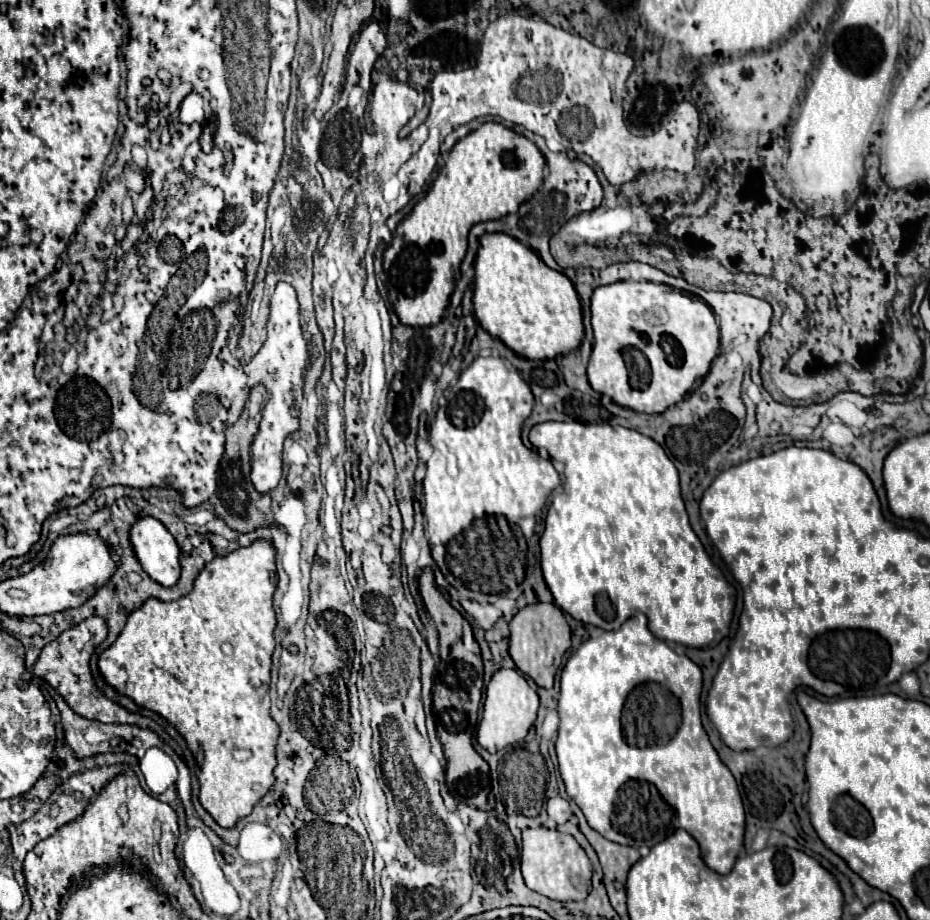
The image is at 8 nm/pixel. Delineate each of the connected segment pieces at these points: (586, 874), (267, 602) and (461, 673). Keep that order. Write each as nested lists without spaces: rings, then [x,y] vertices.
[[[527,828],[521,844],[521,872],[527,888],[559,902],[585,900],[591,890],[591,862],[571,834],[549,828]]]
[[[267,542],[213,558],[195,578],[193,590],[173,602],[147,600],[125,622],[117,640],[99,656],[99,672],[107,686],[133,696],[137,706],[163,716],[187,742],[199,760],[199,802],[221,828],[233,828],[237,818],[251,814],[253,806],[273,786],[275,742],[279,728],[269,716],[269,670],[275,648],[273,592],[277,586],[275,550]]]
[[[433,578],[421,580],[419,588],[425,608],[431,614],[437,632],[439,632],[439,664],[437,674],[433,682],[433,720],[437,728],[437,736],[443,744],[443,752],[447,758],[447,770],[445,780],[449,792],[463,804],[487,810],[487,796],[491,792],[489,782],[489,766],[487,762],[475,752],[471,744],[473,730],[477,726],[477,712],[481,702],[481,690],[483,690],[483,662],[481,662],[481,650],[473,638],[471,626],[463,616],[457,612],[457,622],[451,622],[455,618],[451,604],[441,596],[437,590]]]

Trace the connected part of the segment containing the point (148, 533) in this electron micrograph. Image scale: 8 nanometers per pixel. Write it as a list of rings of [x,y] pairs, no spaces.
[[[141,516],[131,526],[129,540],[147,576],[161,586],[175,586],[181,572],[179,546],[167,528],[151,516]]]

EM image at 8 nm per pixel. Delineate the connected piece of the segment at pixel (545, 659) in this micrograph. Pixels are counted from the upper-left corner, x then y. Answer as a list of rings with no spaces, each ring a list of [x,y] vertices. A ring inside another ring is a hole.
[[[531,604],[519,610],[509,622],[509,654],[517,670],[541,688],[553,688],[553,676],[563,660],[563,654],[571,646],[571,628],[563,618],[563,612],[555,604]]]

